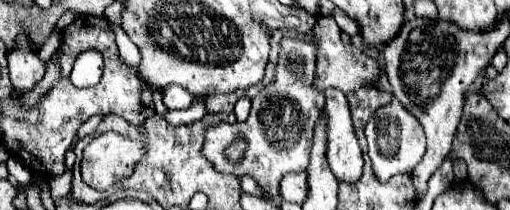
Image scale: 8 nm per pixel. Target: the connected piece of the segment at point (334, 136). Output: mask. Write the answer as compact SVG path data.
M339 88L325 90L325 112L329 118L327 160L339 182L357 182L363 170L361 148L357 144L349 106Z

